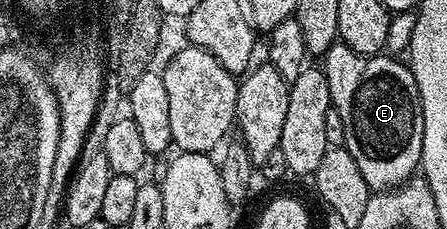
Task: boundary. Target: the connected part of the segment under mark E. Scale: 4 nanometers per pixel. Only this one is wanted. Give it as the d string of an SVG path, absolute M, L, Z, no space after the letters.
M337 42L322 57L331 107L341 114L345 147L353 154L372 193L406 184L416 175L423 158L423 107L410 67L388 54L362 56Z

